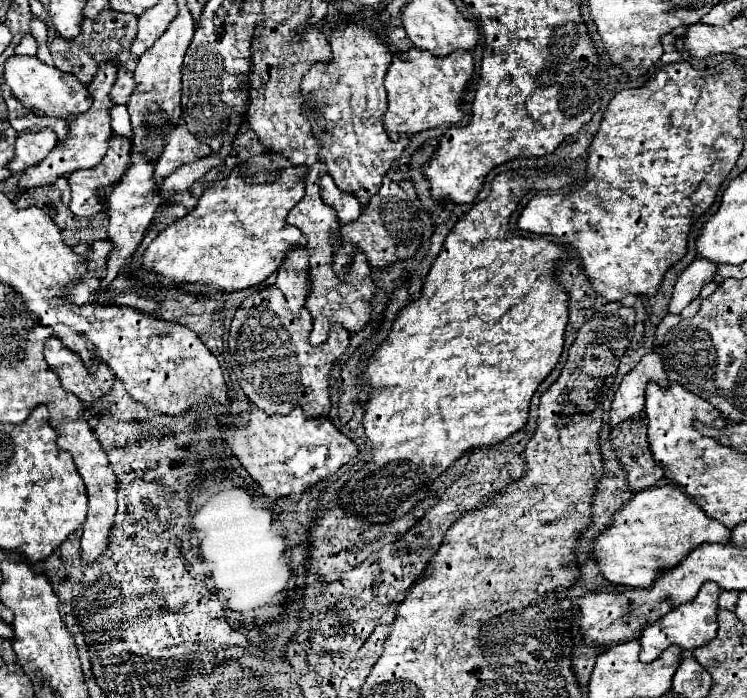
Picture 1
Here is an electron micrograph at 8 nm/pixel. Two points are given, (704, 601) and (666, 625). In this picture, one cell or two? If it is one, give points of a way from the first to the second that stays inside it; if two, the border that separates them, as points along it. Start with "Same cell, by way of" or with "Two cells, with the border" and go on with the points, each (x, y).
Same cell, by way of (711, 605), (678, 621)

